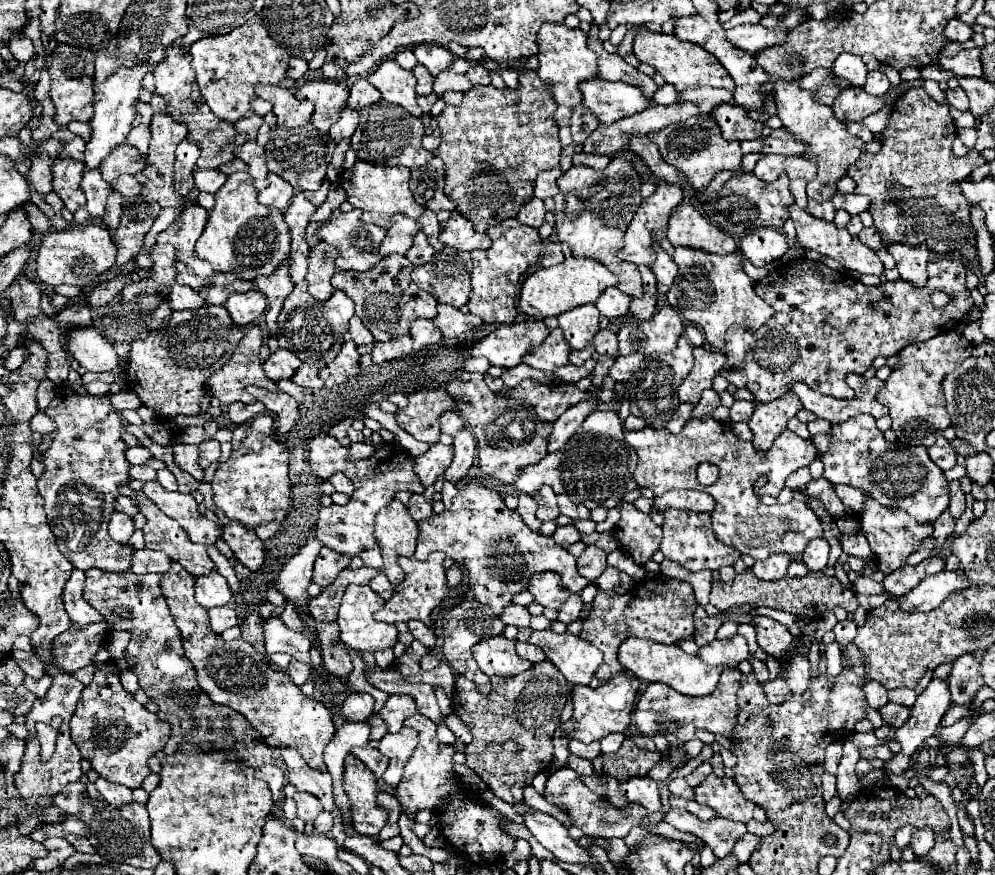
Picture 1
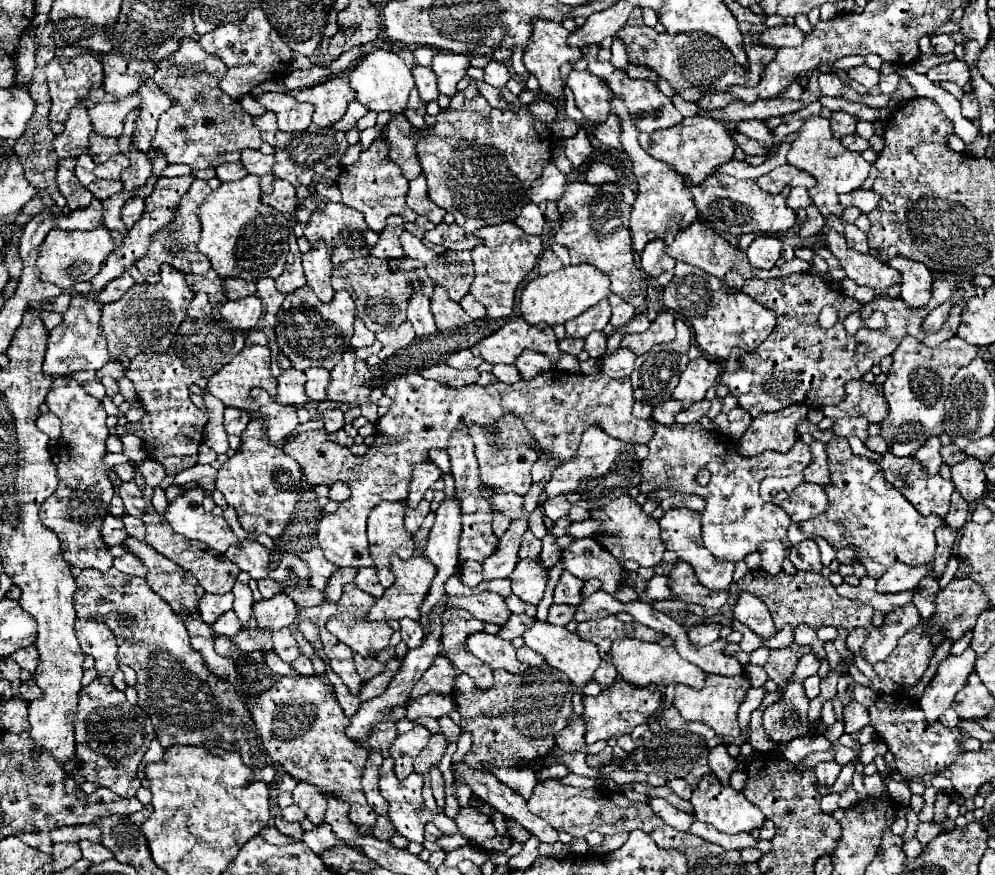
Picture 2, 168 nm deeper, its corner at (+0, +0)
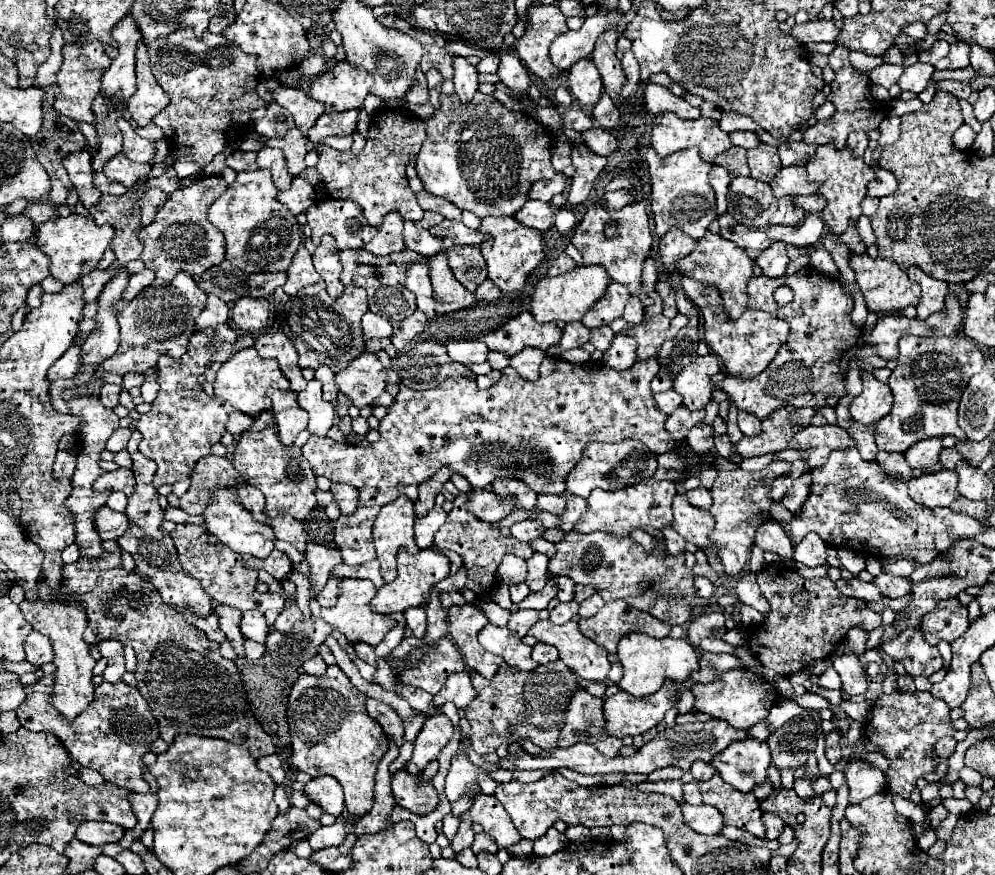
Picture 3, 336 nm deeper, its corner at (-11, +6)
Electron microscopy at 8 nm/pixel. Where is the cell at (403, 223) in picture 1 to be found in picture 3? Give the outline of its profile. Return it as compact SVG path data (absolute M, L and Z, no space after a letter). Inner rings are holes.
M391 211L385 215L385 219L379 227L379 233L371 239L371 243L365 245L365 249L375 255L389 255L389 253L397 253L397 251L405 249L403 219L397 211Z

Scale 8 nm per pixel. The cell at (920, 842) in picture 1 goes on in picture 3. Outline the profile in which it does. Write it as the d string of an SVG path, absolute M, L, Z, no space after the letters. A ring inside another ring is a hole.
M937 805L937 807L933 807L931 811L929 811L929 825L935 829L945 817L949 815L949 811L943 807L943 805Z

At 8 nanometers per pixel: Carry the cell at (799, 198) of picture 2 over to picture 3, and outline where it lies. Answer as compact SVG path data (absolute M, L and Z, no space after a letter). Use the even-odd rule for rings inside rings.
M811 195L811 197L795 197L793 199L795 207L801 207L807 213L819 213L825 207L825 199L819 195Z

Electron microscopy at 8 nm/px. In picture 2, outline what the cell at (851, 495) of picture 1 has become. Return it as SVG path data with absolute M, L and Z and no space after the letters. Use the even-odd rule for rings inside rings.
M820 441L810 443L812 449L812 463L804 469L804 479L814 481L822 487L830 485L830 473L828 473L828 455L826 455L826 445Z

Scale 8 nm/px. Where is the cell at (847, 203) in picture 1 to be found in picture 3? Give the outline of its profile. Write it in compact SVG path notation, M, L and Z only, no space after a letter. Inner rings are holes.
M873 167L873 171L875 171L877 177L875 177L875 181L871 181L867 185L867 195L871 195L871 197L885 197L885 195L893 193L897 183L895 183L895 177L891 175L891 171L887 171L883 167Z

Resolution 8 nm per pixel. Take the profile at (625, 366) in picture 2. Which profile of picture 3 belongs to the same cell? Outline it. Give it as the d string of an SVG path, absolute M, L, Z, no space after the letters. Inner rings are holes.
M615 335L611 347L603 353L603 363L611 369L623 371L635 363L635 339L627 335Z

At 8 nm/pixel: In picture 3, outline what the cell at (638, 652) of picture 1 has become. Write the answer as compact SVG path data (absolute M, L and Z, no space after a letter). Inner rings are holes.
M631 633L619 641L617 657L619 657L619 663L623 665L623 677L617 685L621 691L627 691L633 697L647 697L659 691L665 679L681 683L689 679L691 673L699 671L697 653L693 645L687 643L687 639L671 639L671 637L653 639L643 633Z

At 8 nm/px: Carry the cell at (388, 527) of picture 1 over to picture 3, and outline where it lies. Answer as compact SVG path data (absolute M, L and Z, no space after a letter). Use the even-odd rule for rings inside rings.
M401 495L395 501L381 507L375 525L373 525L373 543L377 549L377 559L381 563L381 577L385 583L395 581L397 549L403 547L409 553L417 553L419 547L413 539L413 503Z

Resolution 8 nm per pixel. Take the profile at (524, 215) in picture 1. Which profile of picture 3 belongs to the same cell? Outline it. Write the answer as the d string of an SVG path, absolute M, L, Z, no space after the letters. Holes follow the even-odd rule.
M527 201L519 213L515 213L515 219L519 219L521 225L537 229L537 231L547 231L553 223L553 207L543 201Z

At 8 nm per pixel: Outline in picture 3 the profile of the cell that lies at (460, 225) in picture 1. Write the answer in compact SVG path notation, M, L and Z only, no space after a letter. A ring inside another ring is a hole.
M445 219L443 223L431 227L429 231L433 235L437 235L437 237L447 237L457 245L479 245L483 241L483 237L485 237L481 231L469 229L461 221L449 221L449 219Z

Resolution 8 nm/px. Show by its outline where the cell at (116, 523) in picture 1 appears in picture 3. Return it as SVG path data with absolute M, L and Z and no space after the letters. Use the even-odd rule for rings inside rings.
M101 507L95 513L95 529L101 539L117 539L127 531L129 523L125 513L111 511L109 507Z

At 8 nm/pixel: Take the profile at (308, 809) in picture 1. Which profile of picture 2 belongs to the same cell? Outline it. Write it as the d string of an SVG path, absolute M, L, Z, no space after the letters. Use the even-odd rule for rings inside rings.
M300 781L296 785L296 789L292 791L292 797L294 797L294 805L298 805L312 823L320 825L324 821L326 801L324 801L324 797L316 785Z

